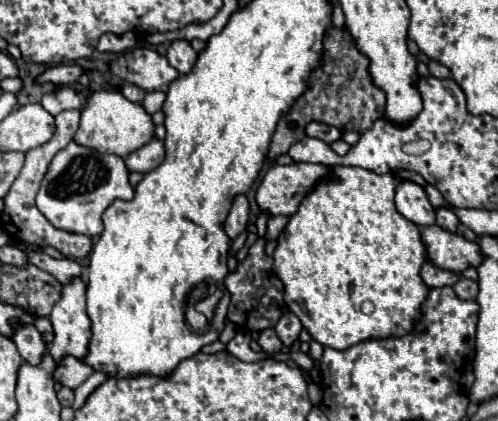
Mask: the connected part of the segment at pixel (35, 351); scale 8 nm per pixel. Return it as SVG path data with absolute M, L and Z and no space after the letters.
M27 325L27 329L19 329L19 333L15 333L15 337L11 339L17 345L23 361L27 361L29 365L39 365L47 353L47 343L33 325Z

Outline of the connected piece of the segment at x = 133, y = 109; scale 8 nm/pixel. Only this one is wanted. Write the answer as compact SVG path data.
M95 91L81 111L81 125L75 133L75 141L79 145L99 149L101 153L115 153L125 159L129 153L151 141L153 135L155 125L141 103L129 101L121 91Z

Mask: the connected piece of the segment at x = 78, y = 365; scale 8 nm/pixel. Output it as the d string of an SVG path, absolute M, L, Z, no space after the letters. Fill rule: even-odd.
M63 355L61 361L55 365L53 381L63 385L63 387L77 389L91 373L93 373L93 369L89 365L81 363L79 359L75 359L71 355Z

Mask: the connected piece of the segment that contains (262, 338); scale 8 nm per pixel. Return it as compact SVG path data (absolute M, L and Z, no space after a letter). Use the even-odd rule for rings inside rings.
M263 329L259 333L259 345L263 347L265 353L277 353L277 351L283 349L283 343L279 341L275 329Z

